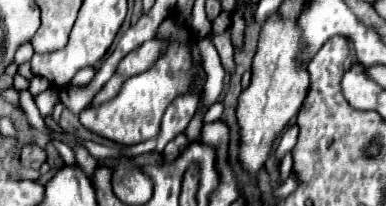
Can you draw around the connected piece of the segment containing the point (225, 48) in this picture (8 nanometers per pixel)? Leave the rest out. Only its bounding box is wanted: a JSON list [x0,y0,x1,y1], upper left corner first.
[206,30,234,72]

